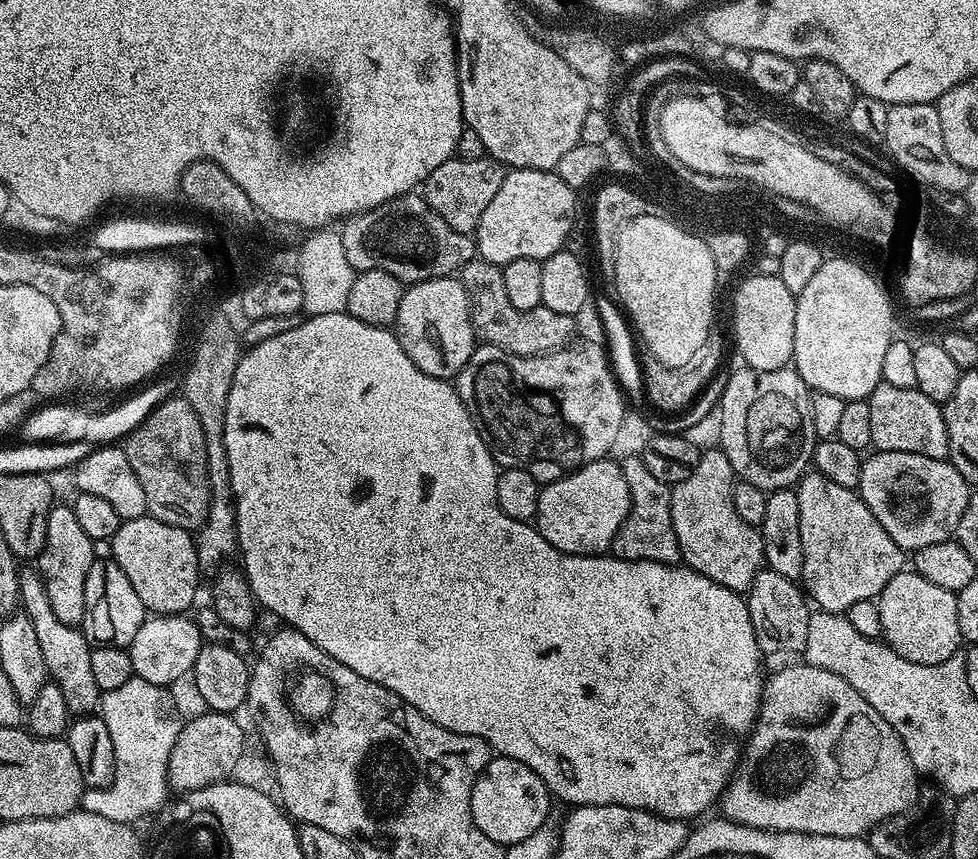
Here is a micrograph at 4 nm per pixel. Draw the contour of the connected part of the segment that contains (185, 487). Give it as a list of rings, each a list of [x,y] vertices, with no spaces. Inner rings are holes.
[[[183,398],[168,399],[168,408],[156,407],[152,412],[156,420],[152,420],[151,426],[140,424],[140,436],[129,432],[122,444],[130,470],[134,472],[134,478],[138,478],[138,486],[144,488],[147,515],[170,526],[199,529],[208,513],[208,479],[199,420],[192,415],[190,405]],[[183,420],[188,420],[192,427],[189,432],[184,432],[180,423]]]

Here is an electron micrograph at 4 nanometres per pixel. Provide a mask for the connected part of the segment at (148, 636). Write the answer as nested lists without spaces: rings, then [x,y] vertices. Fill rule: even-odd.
[[[156,614],[145,619],[144,625],[134,634],[134,642],[127,649],[132,659],[132,670],[146,682],[172,686],[175,680],[189,675],[202,647],[199,627],[182,614]]]

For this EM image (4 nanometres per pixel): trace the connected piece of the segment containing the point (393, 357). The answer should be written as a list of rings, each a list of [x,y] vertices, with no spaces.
[[[342,311],[342,312],[340,312],[340,313],[334,313],[334,314],[322,314],[322,315],[321,315],[321,316],[311,316],[311,315],[309,315],[309,317],[308,317],[308,320],[307,320],[307,321],[306,321],[306,322],[302,322],[302,326],[294,326],[294,330],[286,330],[286,334],[278,334],[278,338],[266,338],[266,339],[265,339],[265,340],[264,340],[264,341],[263,341],[263,342],[262,342],[262,343],[261,343],[261,344],[253,344],[253,345],[251,345],[251,347],[249,347],[249,348],[248,348],[248,349],[247,349],[247,351],[245,351],[245,352],[244,352],[244,353],[243,353],[243,355],[241,355],[241,357],[240,357],[240,359],[239,359],[239,360],[238,360],[238,362],[237,362],[237,366],[236,366],[236,368],[235,368],[235,370],[234,370],[234,374],[233,374],[233,380],[232,380],[232,384],[231,384],[231,386],[230,386],[230,387],[229,387],[229,394],[228,394],[228,401],[227,401],[227,402],[226,402],[226,408],[225,408],[225,424],[224,424],[224,446],[225,446],[225,456],[226,456],[226,462],[227,462],[227,463],[228,463],[228,474],[229,474],[229,476],[230,476],[230,482],[231,482],[231,483],[232,483],[232,498],[233,498],[233,501],[234,501],[234,503],[235,503],[235,506],[236,506],[236,543],[237,543],[237,545],[238,545],[238,556],[239,556],[239,559],[241,559],[241,558],[242,558],[242,559],[244,559],[244,567],[242,567],[242,572],[243,572],[243,574],[244,574],[244,576],[245,576],[245,577],[246,577],[246,579],[247,579],[247,582],[248,582],[248,585],[249,585],[249,587],[250,587],[250,588],[251,588],[251,589],[252,589],[252,595],[253,595],[253,596],[254,596],[254,597],[255,597],[255,603],[256,603],[256,604],[257,604],[257,605],[259,605],[259,607],[260,607],[260,608],[261,608],[261,609],[263,609],[263,611],[265,611],[265,612],[272,612],[272,613],[274,613],[274,614],[275,614],[275,615],[276,615],[276,618],[277,618],[277,621],[280,621],[280,622],[283,622],[283,623],[284,623],[284,624],[285,624],[285,625],[287,625],[287,627],[290,627],[290,628],[297,628],[297,630],[298,630],[298,631],[300,631],[300,632],[301,632],[301,633],[302,633],[302,634],[306,634],[306,638],[310,638],[310,642],[314,642],[314,643],[315,643],[315,644],[316,644],[316,645],[318,645],[318,647],[320,647],[320,649],[321,649],[321,650],[323,650],[323,651],[324,651],[324,653],[325,653],[325,654],[326,654],[326,655],[328,655],[328,656],[333,656],[333,657],[334,657],[334,659],[335,659],[335,660],[337,660],[337,661],[338,661],[338,662],[342,662],[342,663],[343,663],[343,664],[345,664],[345,665],[346,665],[346,666],[350,666],[350,670],[354,670],[354,674],[362,674],[362,678],[366,678],[366,679],[367,679],[367,680],[369,680],[369,681],[370,681],[370,682],[376,682],[376,683],[378,683],[378,684],[381,684],[381,685],[382,685],[382,686],[384,686],[384,687],[386,687],[386,688],[389,688],[389,689],[390,689],[390,690],[391,690],[391,692],[393,692],[393,693],[394,693],[394,694],[398,694],[398,695],[399,695],[399,696],[401,696],[401,698],[402,698],[402,699],[404,699],[404,700],[405,700],[405,701],[406,701],[406,702],[407,702],[407,703],[408,703],[408,704],[409,704],[409,705],[410,705],[410,706],[414,706],[414,707],[415,707],[415,708],[417,708],[417,709],[418,709],[418,711],[420,711],[420,712],[421,712],[421,713],[422,713],[422,714],[423,714],[423,715],[424,715],[424,716],[429,716],[429,717],[430,717],[430,718],[431,718],[431,720],[433,720],[433,721],[434,721],[434,723],[435,723],[435,724],[440,724],[440,725],[442,725],[442,727],[443,727],[443,728],[448,728],[448,729],[449,729],[449,730],[451,730],[451,732],[457,732],[457,733],[458,733],[458,734],[466,734],[466,735],[467,735],[467,736],[477,736],[477,737],[478,737],[478,738],[482,738],[482,739],[483,739],[483,740],[485,740],[485,742],[487,742],[487,743],[488,743],[488,747],[489,747],[489,748],[491,748],[491,749],[492,749],[492,751],[493,751],[493,753],[496,753],[496,754],[499,754],[499,755],[501,755],[501,756],[508,756],[508,757],[510,757],[510,759],[512,759],[512,760],[517,760],[517,761],[518,761],[518,762],[522,762],[522,763],[523,763],[523,764],[525,764],[525,766],[527,766],[527,768],[529,768],[529,769],[530,769],[530,770],[534,770],[534,771],[535,771],[535,772],[537,772],[537,774],[538,774],[538,775],[540,775],[540,777],[542,777],[542,779],[543,779],[543,780],[544,780],[544,784],[545,784],[545,785],[546,785],[546,786],[547,786],[547,788],[548,788],[548,790],[549,790],[549,793],[551,793],[551,795],[552,795],[552,796],[553,796],[553,797],[555,797],[555,799],[556,799],[556,796],[557,796],[557,798],[558,798],[558,799],[560,799],[560,800],[565,800],[565,802],[566,802],[566,803],[568,803],[568,806],[579,806],[579,805],[581,805],[581,804],[617,804],[617,805],[618,805],[618,806],[626,806],[626,807],[627,807],[627,808],[643,808],[643,809],[644,809],[644,811],[646,811],[646,812],[655,812],[655,813],[656,813],[656,815],[657,815],[657,816],[665,816],[665,817],[666,817],[666,818],[670,818],[670,819],[671,819],[671,820],[683,820],[683,821],[685,821],[685,822],[688,822],[688,821],[691,821],[691,819],[690,819],[690,818],[691,818],[691,816],[700,816],[700,815],[702,815],[702,814],[703,814],[703,812],[704,812],[704,811],[706,811],[706,810],[707,810],[707,808],[708,808],[708,807],[710,807],[710,806],[711,806],[711,804],[712,804],[712,803],[714,803],[714,802],[715,802],[715,800],[716,800],[716,803],[717,803],[717,801],[719,801],[719,800],[720,800],[720,799],[721,799],[721,796],[722,796],[722,793],[723,793],[723,791],[724,791],[724,789],[725,789],[725,788],[727,788],[727,786],[728,786],[728,781],[729,781],[729,780],[731,780],[731,778],[732,778],[732,773],[733,773],[733,772],[735,772],[735,771],[736,771],[736,762],[737,762],[737,760],[739,760],[739,758],[740,758],[740,754],[741,754],[741,751],[742,751],[742,741],[743,741],[743,740],[744,740],[744,739],[745,739],[745,737],[747,737],[747,735],[748,735],[748,733],[749,733],[749,732],[751,732],[751,730],[752,730],[752,726],[753,726],[753,724],[755,724],[755,722],[756,722],[756,716],[757,716],[757,714],[759,714],[759,712],[760,712],[760,694],[761,694],[761,692],[763,692],[763,690],[764,690],[764,681],[765,681],[765,677],[764,677],[764,676],[763,676],[763,675],[761,675],[761,676],[760,676],[760,658],[762,658],[762,651],[761,651],[761,649],[760,649],[760,646],[759,646],[759,643],[758,643],[758,641],[757,641],[757,640],[756,640],[756,636],[755,636],[755,630],[754,630],[754,626],[753,626],[753,625],[752,625],[752,622],[751,622],[751,616],[750,616],[750,614],[749,614],[749,613],[748,613],[748,601],[747,601],[747,599],[745,599],[745,597],[744,597],[744,596],[743,596],[743,595],[741,595],[741,593],[739,593],[739,592],[732,592],[732,591],[731,591],[731,590],[730,590],[730,589],[729,589],[729,588],[727,588],[727,587],[726,587],[726,586],[722,586],[722,585],[721,585],[721,584],[719,584],[719,583],[718,583],[718,582],[714,582],[714,581],[713,581],[713,580],[711,580],[711,579],[710,579],[710,578],[706,578],[706,577],[705,577],[705,576],[703,576],[703,575],[702,575],[702,574],[698,574],[698,573],[697,573],[697,572],[695,572],[695,570],[693,570],[693,569],[692,569],[692,568],[689,568],[689,567],[687,567],[687,566],[677,566],[677,565],[675,565],[675,564],[659,564],[659,563],[658,563],[658,562],[646,562],[646,561],[645,561],[645,560],[617,560],[617,559],[616,559],[616,557],[615,557],[615,556],[613,556],[613,555],[611,555],[611,554],[601,554],[601,555],[599,555],[599,556],[575,556],[575,555],[574,555],[574,554],[566,554],[566,553],[565,553],[565,552],[563,552],[563,551],[562,551],[562,550],[558,550],[558,549],[557,549],[557,548],[556,548],[556,547],[555,547],[555,546],[554,546],[554,545],[552,545],[552,544],[551,544],[551,543],[550,543],[550,542],[546,542],[546,538],[545,538],[545,537],[544,537],[544,536],[543,536],[543,535],[542,535],[542,534],[541,534],[541,533],[540,533],[540,529],[539,529],[539,528],[537,528],[537,527],[535,527],[535,526],[533,526],[533,525],[532,525],[532,524],[531,524],[531,523],[528,523],[528,522],[525,522],[525,521],[523,521],[523,520],[515,520],[515,519],[514,519],[514,518],[510,518],[510,517],[509,517],[509,516],[507,516],[507,515],[506,515],[506,514],[505,514],[505,512],[503,512],[503,510],[502,510],[502,509],[501,509],[501,508],[500,508],[500,507],[499,507],[499,506],[498,506],[498,498],[497,498],[497,497],[496,497],[496,478],[497,478],[497,475],[498,475],[498,465],[497,465],[497,463],[496,463],[496,459],[494,459],[494,457],[492,457],[492,451],[490,451],[490,450],[489,450],[489,448],[488,448],[488,447],[487,447],[487,446],[486,446],[486,442],[485,442],[485,441],[484,441],[484,440],[483,440],[483,438],[482,438],[482,437],[480,437],[480,432],[479,432],[479,431],[478,431],[478,430],[477,430],[477,428],[476,428],[476,424],[475,424],[475,422],[473,422],[473,420],[472,420],[472,419],[471,419],[471,418],[470,418],[470,410],[466,410],[466,406],[465,406],[465,405],[464,405],[464,403],[463,403],[463,402],[462,402],[462,398],[461,398],[461,397],[460,397],[460,396],[459,396],[459,394],[457,394],[457,393],[456,393],[456,389],[455,389],[455,387],[453,387],[453,385],[452,385],[452,384],[451,384],[451,383],[449,383],[449,381],[447,381],[447,380],[439,380],[439,379],[438,379],[438,378],[434,378],[434,377],[433,377],[433,376],[431,376],[431,375],[430,375],[430,374],[426,374],[426,373],[425,373],[425,372],[423,372],[423,371],[422,371],[422,370],[418,370],[418,366],[414,366],[414,362],[413,362],[413,361],[412,361],[412,359],[410,359],[410,358],[409,358],[409,357],[408,357],[408,355],[406,355],[406,353],[405,353],[405,352],[404,352],[404,351],[403,351],[403,350],[402,350],[402,346],[401,346],[401,345],[400,345],[400,341],[399,341],[399,340],[397,340],[397,339],[396,339],[396,337],[395,337],[395,335],[393,335],[393,333],[392,333],[392,332],[391,332],[391,331],[389,331],[389,329],[388,329],[388,328],[387,328],[387,327],[384,327],[384,326],[377,326],[377,325],[374,325],[374,324],[367,324],[367,323],[366,323],[366,322],[362,322],[362,321],[361,321],[361,320],[359,320],[359,319],[358,319],[358,318],[354,318],[354,317],[353,317],[353,316],[349,316],[349,315],[348,315],[348,313],[347,313],[347,311]]]

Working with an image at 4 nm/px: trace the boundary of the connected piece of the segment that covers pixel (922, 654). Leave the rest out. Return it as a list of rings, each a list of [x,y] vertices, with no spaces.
[[[915,570],[894,574],[878,597],[882,618],[883,639],[902,658],[922,666],[934,666],[950,659],[961,651],[962,637],[958,626],[956,593],[934,586]]]

